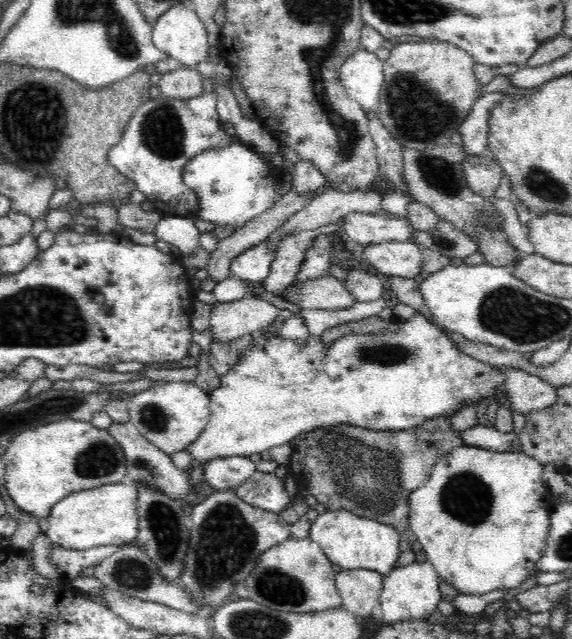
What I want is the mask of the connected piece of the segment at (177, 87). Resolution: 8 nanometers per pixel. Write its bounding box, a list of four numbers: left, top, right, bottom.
[159,68,203,100]

